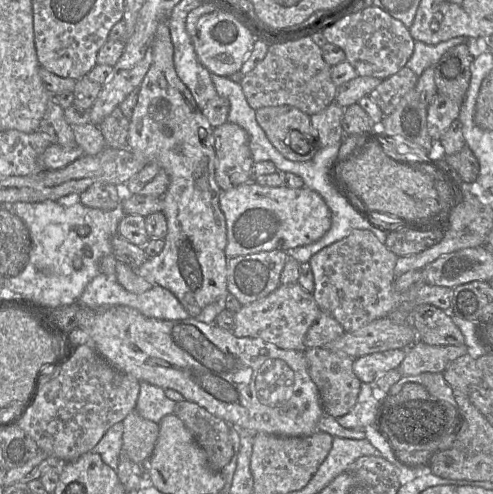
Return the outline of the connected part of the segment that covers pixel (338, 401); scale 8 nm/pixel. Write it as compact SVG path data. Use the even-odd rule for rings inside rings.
M326 347L305 348L303 353L307 361L309 376L318 388L325 413L335 419L346 415L356 404L362 384L353 372L354 359L333 352Z

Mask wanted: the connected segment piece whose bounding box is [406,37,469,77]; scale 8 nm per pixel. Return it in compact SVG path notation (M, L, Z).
M455 37L436 45L415 41L413 54L406 66L419 77L427 68L434 66L448 50L460 44L467 44L468 40L467 37Z

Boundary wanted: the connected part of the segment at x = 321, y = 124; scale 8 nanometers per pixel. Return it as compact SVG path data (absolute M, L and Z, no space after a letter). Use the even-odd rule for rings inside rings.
M333 102L323 111L310 116L311 124L317 131L320 148L333 147L344 139L342 128L344 109Z

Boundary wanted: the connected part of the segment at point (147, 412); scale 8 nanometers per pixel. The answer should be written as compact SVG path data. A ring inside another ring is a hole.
M140 382L135 410L141 417L158 424L164 416L173 413L175 404L161 387Z

